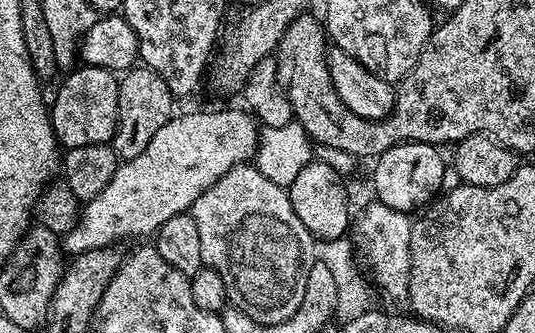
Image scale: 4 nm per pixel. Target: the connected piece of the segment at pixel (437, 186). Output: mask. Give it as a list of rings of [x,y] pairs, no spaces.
[[[410,141],[397,147],[389,147],[389,151],[385,151],[373,161],[375,170],[371,173],[371,181],[375,184],[374,196],[381,203],[385,203],[385,207],[393,207],[393,211],[408,215],[430,205],[444,188],[443,176],[449,173],[448,166],[447,169],[443,166],[443,157],[439,153],[442,152],[429,143]]]

